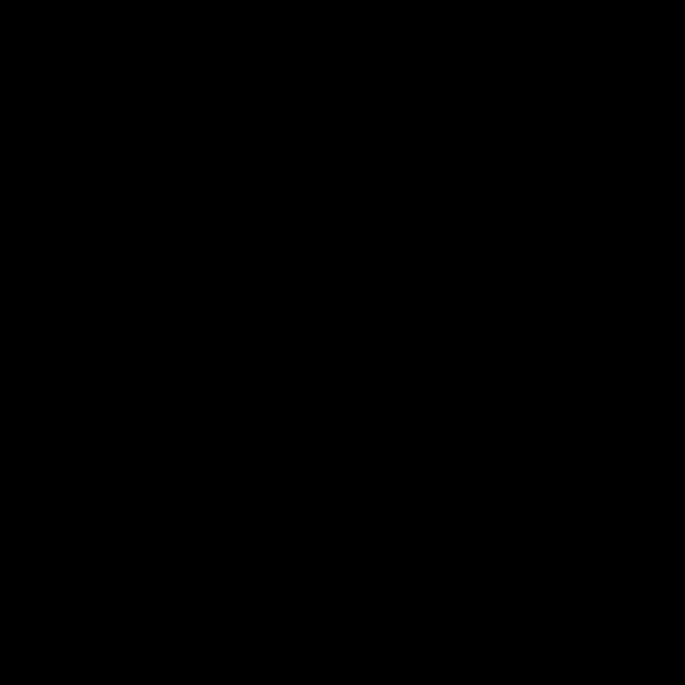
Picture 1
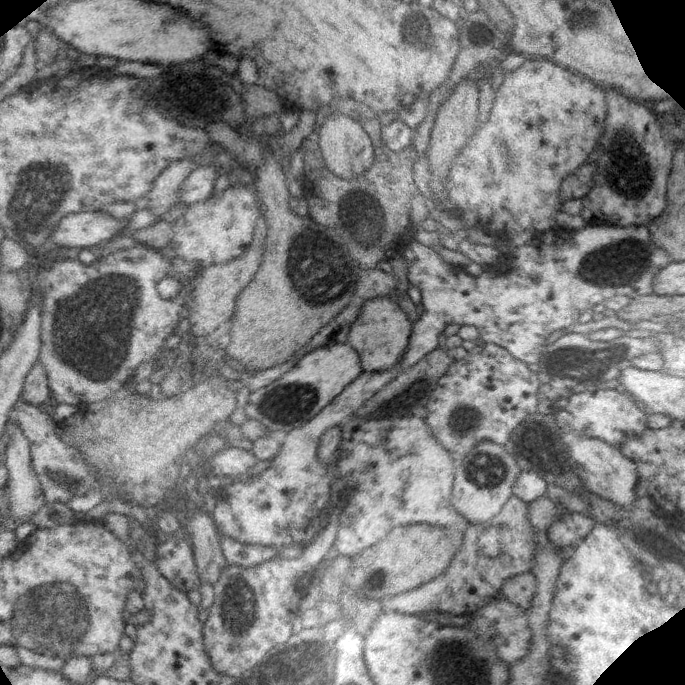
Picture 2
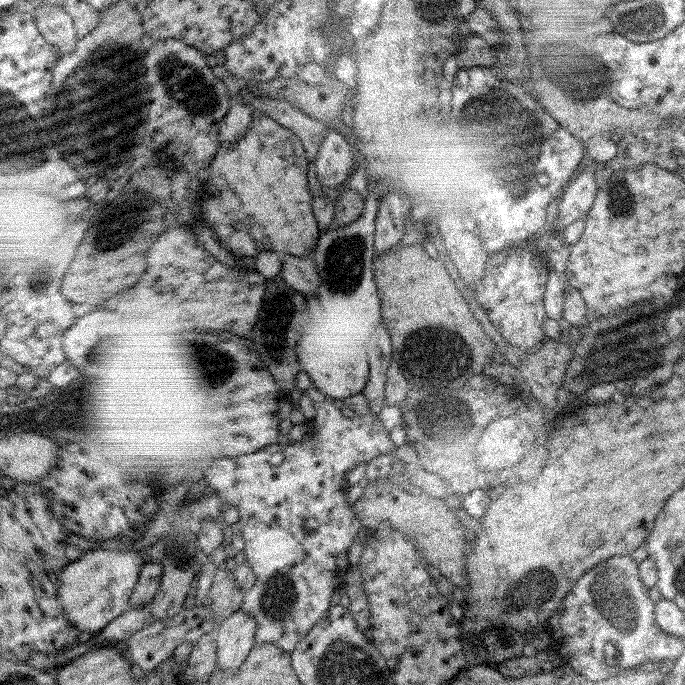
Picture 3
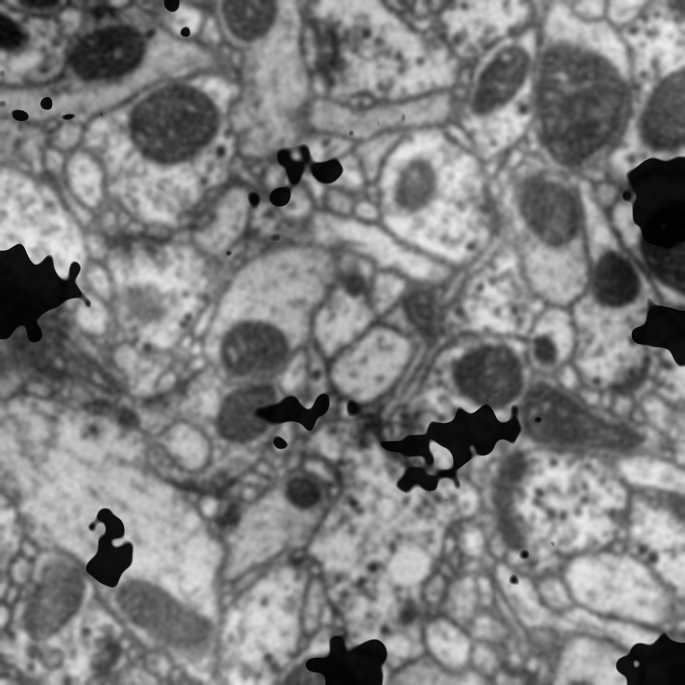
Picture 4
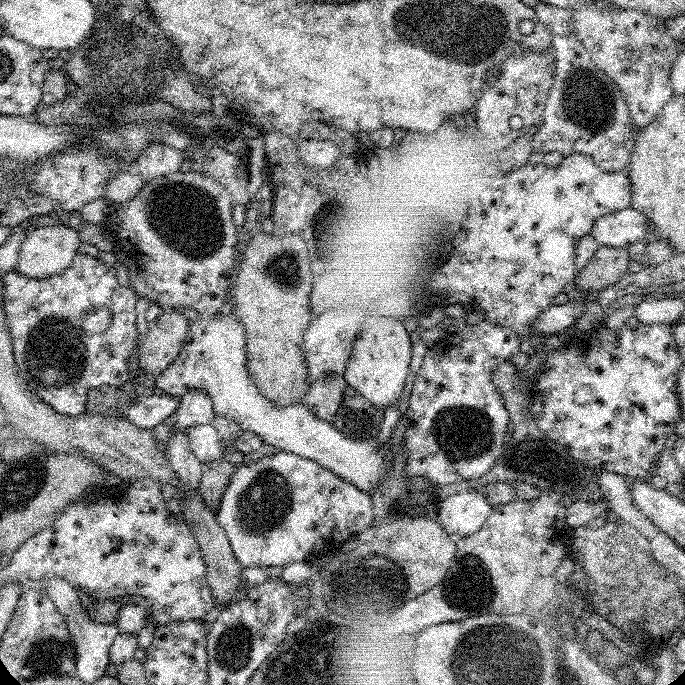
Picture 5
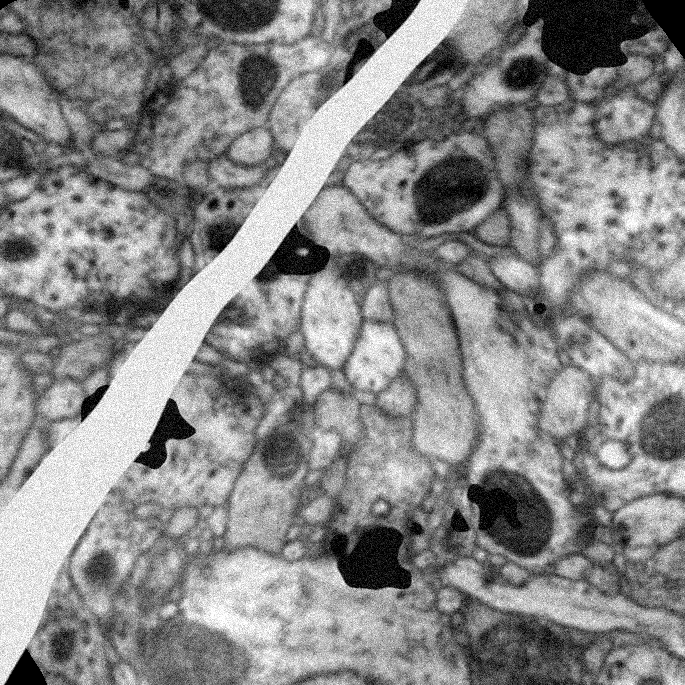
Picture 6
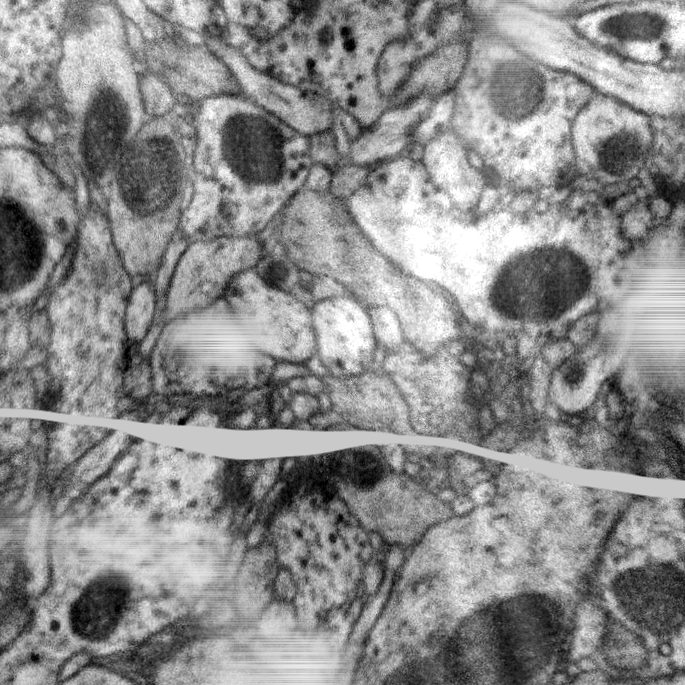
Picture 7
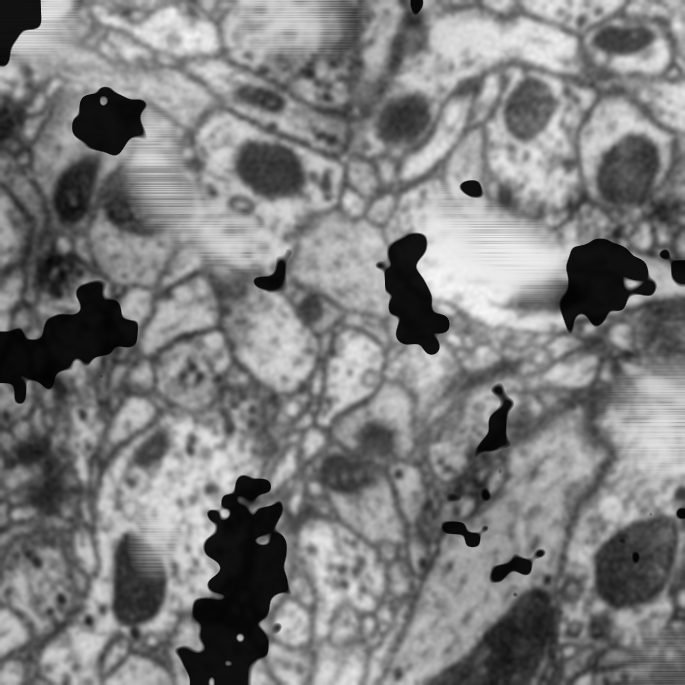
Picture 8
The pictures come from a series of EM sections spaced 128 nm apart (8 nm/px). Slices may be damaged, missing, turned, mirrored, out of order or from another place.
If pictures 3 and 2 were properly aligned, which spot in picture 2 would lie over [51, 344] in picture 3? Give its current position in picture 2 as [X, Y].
[501, 521]

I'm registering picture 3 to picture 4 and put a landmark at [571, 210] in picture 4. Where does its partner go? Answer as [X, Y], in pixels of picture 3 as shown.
[100, 220]

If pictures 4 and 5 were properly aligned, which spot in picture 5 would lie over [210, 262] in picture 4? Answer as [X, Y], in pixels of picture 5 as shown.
[196, 293]

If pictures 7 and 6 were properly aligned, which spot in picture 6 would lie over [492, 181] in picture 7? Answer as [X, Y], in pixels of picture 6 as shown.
[582, 444]

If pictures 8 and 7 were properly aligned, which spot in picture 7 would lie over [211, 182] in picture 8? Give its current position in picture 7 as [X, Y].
[203, 155]

